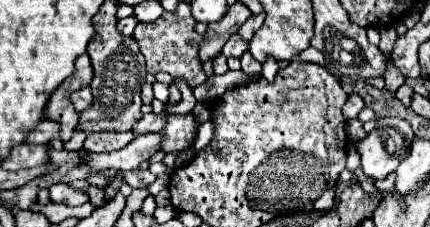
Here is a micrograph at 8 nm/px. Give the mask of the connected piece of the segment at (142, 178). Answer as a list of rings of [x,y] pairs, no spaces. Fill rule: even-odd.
[[[137,169],[137,171],[119,171],[119,173],[115,173],[115,175],[119,175],[127,185],[131,185],[131,187],[149,187],[153,181],[155,181],[155,175],[151,173],[151,171],[147,171],[147,169]]]

